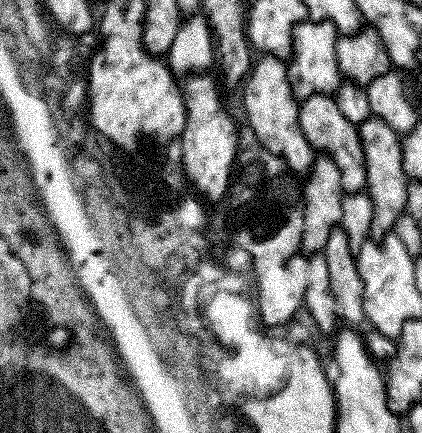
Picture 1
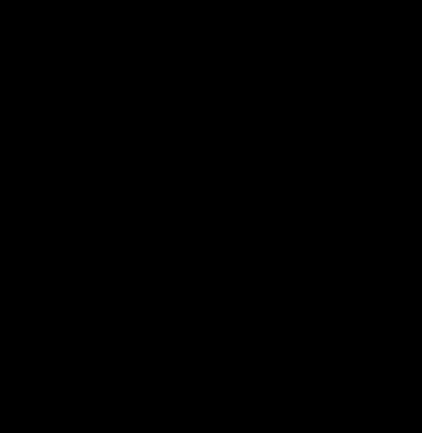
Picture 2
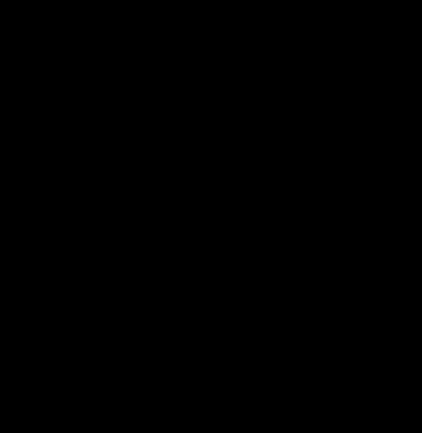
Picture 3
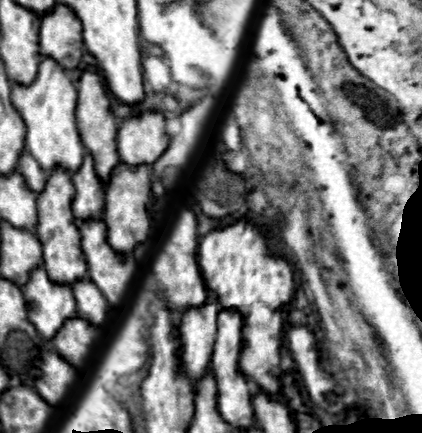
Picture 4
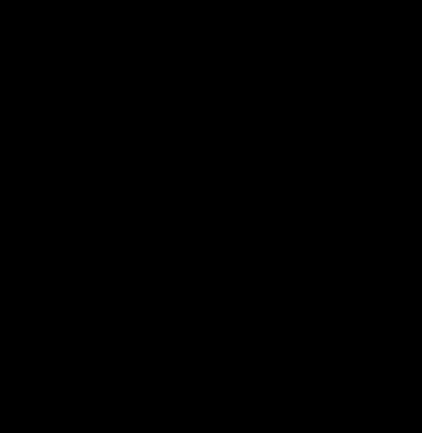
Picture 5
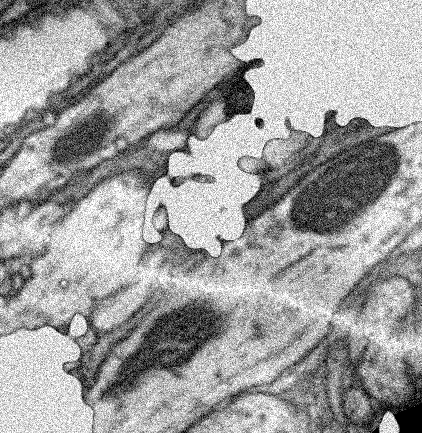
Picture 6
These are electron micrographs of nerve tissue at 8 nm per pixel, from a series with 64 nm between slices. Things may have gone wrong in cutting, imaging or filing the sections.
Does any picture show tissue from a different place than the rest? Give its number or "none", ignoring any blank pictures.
6

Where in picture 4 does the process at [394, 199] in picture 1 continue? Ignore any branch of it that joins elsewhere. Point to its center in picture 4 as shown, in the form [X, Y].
[64, 261]

